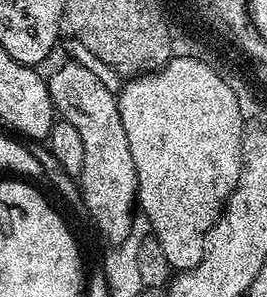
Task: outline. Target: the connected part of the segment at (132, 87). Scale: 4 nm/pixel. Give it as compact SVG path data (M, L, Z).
M171 58L162 70L142 73L134 76L122 85L117 94L119 104L119 116L123 116L123 129L127 131L127 144L131 144L131 160L135 160L135 172L137 173L137 206L145 213L148 229L152 237L159 242L159 248L163 248L164 255L167 256L167 264L172 266L174 271L193 270L199 260L203 260L205 248L209 240L209 233L218 218L233 190L237 187L237 181L241 175L241 138L245 134L246 120L239 112L239 100L232 85L225 83L216 74L214 67L199 59Z

